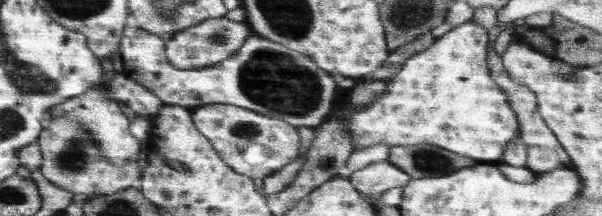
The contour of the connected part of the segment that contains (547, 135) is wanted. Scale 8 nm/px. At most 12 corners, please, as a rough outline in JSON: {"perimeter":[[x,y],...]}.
{"perimeter":[[489,44],[491,79],[507,93],[533,172],[573,168],[538,111],[536,94],[513,81]]}

